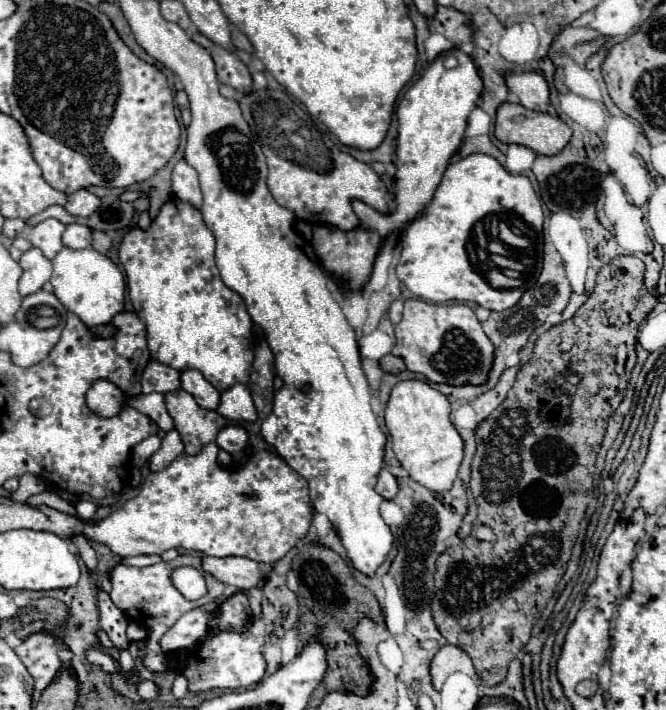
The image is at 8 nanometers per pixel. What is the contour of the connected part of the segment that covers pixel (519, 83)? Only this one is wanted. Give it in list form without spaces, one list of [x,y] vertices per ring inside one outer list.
[[[512,73],[506,77],[510,91],[520,97],[520,103],[526,109],[546,113],[550,109],[550,89],[546,79],[540,73]]]

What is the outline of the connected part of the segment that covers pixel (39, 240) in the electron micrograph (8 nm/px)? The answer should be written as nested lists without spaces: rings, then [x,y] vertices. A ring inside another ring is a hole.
[[[46,219],[42,223],[38,223],[36,227],[32,227],[28,231],[28,241],[38,247],[48,259],[54,259],[56,253],[64,247],[62,245],[62,233],[64,233],[64,227],[60,221],[56,219]]]

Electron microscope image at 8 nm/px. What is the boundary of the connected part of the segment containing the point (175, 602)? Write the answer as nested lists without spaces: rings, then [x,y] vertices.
[[[178,555],[174,561],[168,561],[168,563],[158,563],[158,565],[150,565],[150,567],[144,567],[144,569],[138,569],[138,567],[130,567],[130,565],[122,565],[118,563],[116,567],[112,567],[112,573],[110,573],[110,579],[112,579],[112,591],[110,591],[110,599],[114,601],[114,605],[124,611],[124,615],[138,623],[138,625],[144,625],[148,629],[148,637],[146,637],[146,655],[144,655],[144,667],[150,669],[152,673],[162,673],[162,671],[168,671],[168,669],[174,669],[174,661],[170,659],[168,653],[162,651],[160,647],[160,639],[164,637],[164,633],[182,617],[182,613],[188,613],[196,607],[202,607],[206,603],[210,603],[212,599],[218,599],[224,595],[224,589],[226,585],[220,583],[218,579],[214,579],[210,573],[206,573],[206,583],[208,583],[208,593],[198,599],[198,601],[188,601],[170,581],[170,573],[176,569],[176,567],[182,567],[182,565],[192,565],[196,567],[200,573],[202,573],[202,557],[200,555]]]

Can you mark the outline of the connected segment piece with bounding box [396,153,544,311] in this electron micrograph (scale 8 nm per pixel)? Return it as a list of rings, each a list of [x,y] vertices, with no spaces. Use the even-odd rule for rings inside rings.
[[[482,153],[452,163],[422,215],[418,215],[402,233],[404,247],[396,267],[398,279],[412,295],[432,303],[470,301],[490,311],[504,311],[516,305],[530,287],[494,289],[488,281],[482,281],[482,273],[476,271],[470,253],[466,253],[466,245],[482,245],[482,249],[488,249],[488,239],[496,239],[496,223],[506,217],[506,211],[520,215],[536,233],[542,233],[542,205],[526,175],[512,175],[494,157]]]

